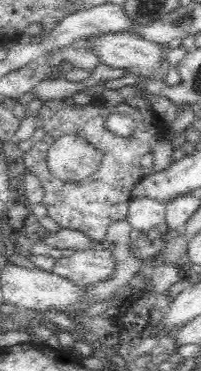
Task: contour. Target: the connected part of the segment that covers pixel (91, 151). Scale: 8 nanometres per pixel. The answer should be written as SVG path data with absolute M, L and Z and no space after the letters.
M63 135L50 146L46 163L59 180L77 182L91 176L97 170L99 160L99 151L85 139Z

